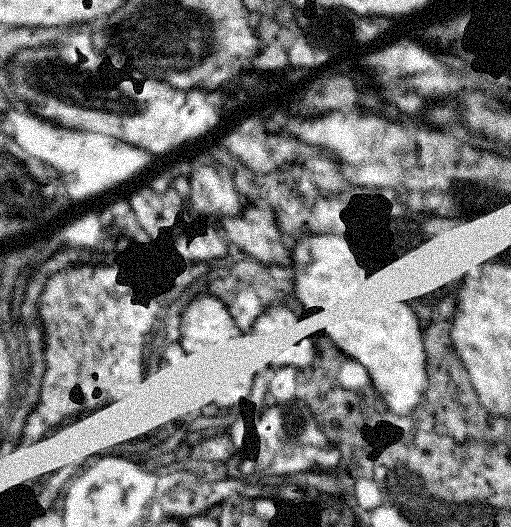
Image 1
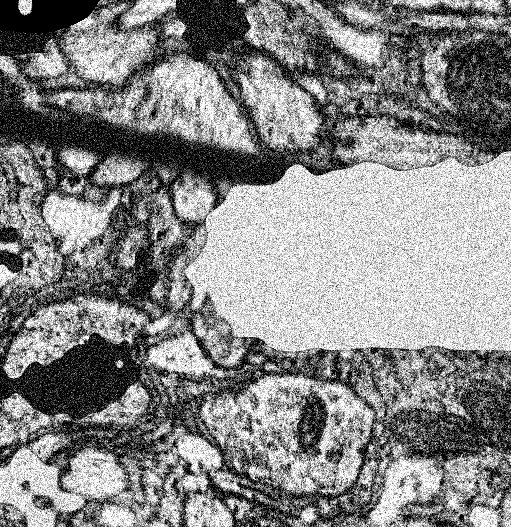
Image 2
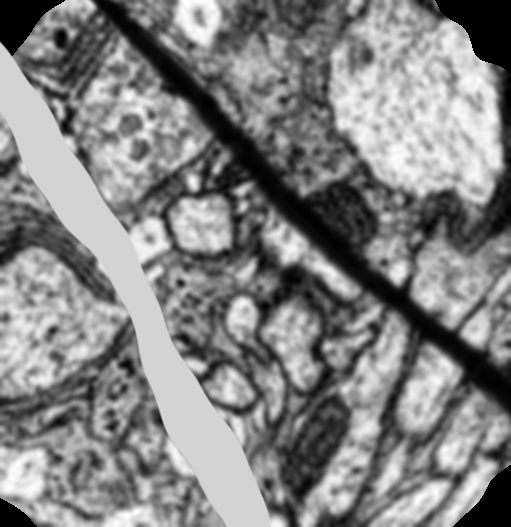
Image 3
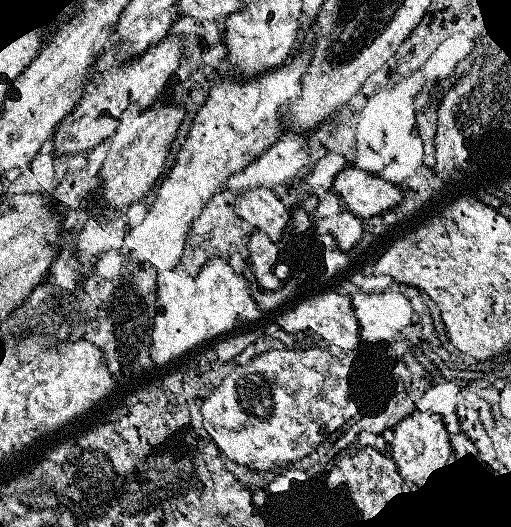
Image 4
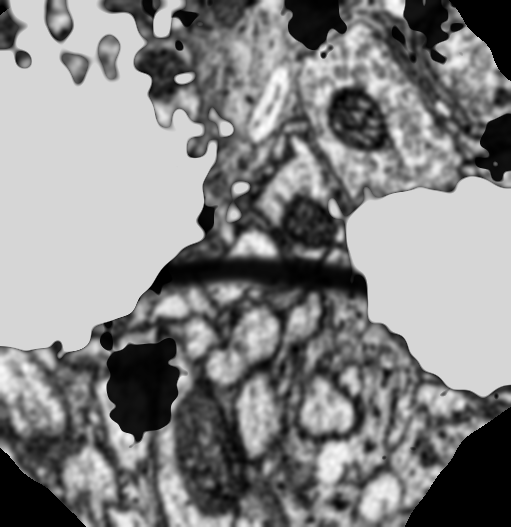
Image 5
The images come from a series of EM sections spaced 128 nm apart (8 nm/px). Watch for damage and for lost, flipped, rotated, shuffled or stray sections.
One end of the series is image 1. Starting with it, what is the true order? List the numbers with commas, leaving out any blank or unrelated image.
1, 4, 2, 3, 5

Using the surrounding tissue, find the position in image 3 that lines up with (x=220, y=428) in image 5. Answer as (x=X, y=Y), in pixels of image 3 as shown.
(x=296, y=444)

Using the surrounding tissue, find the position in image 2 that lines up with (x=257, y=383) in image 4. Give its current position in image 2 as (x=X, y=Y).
(x=300, y=396)

